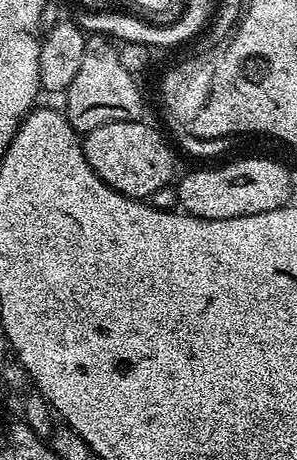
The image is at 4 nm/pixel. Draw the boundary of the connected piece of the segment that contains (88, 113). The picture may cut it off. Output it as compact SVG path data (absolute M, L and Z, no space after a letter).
M93 34L86 39L85 53L83 54L83 62L76 72L75 78L71 81L71 86L63 94L63 111L69 120L69 124L73 127L73 131L78 134L84 134L95 130L99 126L103 126L107 122L115 122L116 120L140 120L146 114L145 100L141 97L141 88L136 84L134 73L128 72L121 61L121 53L116 47L112 48L110 41L104 35Z

